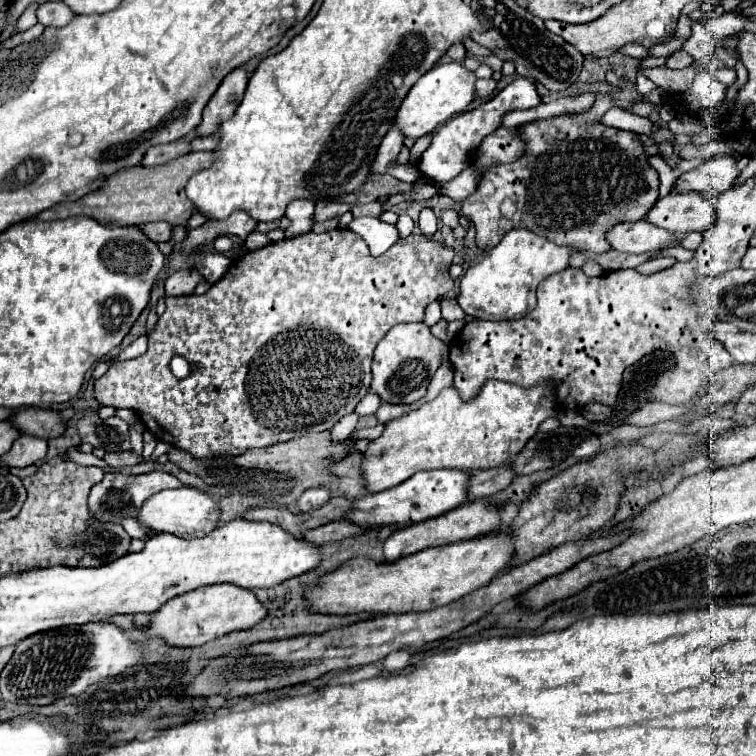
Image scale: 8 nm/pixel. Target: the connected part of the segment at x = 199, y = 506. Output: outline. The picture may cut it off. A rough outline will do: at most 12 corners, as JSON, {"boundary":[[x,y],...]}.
{"boundary":[[161,490],[137,522],[179,538],[207,536],[219,506],[205,492]]}

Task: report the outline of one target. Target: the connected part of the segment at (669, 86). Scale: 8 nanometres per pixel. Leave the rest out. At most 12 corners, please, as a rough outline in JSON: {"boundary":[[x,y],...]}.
{"boundary":[[667,66],[643,70],[659,88],[685,92],[697,72],[695,66],[669,70]]}

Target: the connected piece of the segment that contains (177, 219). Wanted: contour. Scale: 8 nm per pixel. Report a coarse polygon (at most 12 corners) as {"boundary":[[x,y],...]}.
{"boundary":[[189,152],[161,166],[127,168],[77,202],[37,218],[83,214],[103,226],[165,220],[197,212],[187,178],[215,154]]}

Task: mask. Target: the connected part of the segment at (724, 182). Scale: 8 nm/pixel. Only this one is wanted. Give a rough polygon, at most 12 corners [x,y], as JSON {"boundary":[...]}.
{"boundary":[[733,156],[685,172],[677,192],[725,192],[739,176]]}

